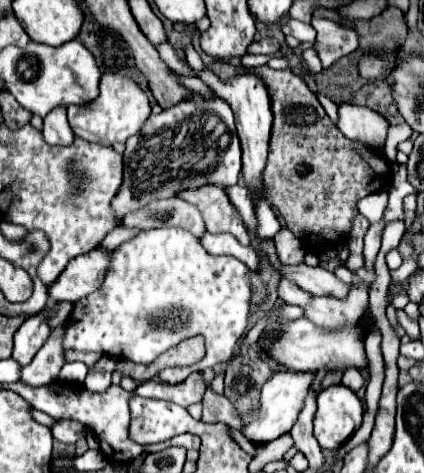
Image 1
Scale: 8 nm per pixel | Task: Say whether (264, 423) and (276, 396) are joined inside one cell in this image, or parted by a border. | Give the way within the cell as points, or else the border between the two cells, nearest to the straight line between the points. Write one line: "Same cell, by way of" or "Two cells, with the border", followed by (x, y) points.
Same cell, by way of (276, 410)

